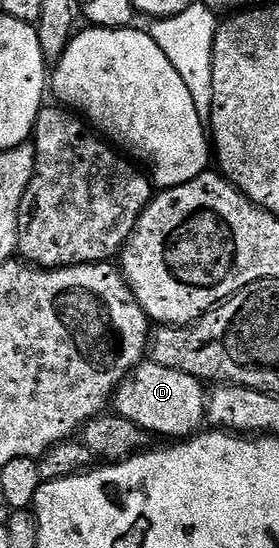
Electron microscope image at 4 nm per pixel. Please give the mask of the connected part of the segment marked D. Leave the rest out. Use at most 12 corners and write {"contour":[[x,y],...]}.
{"contour":[[144,362],[113,397],[148,434],[187,438],[204,427],[205,384]]}

